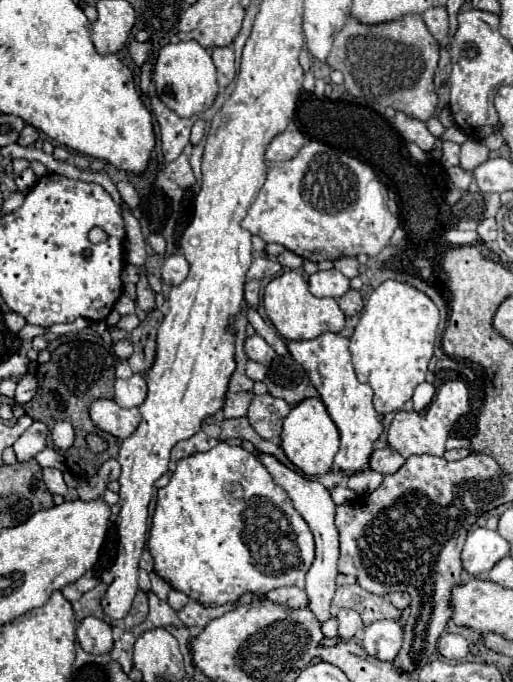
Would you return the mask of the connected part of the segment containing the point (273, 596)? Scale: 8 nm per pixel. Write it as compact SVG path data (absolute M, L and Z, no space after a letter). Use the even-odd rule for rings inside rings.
M276 588L276 590L268 592L266 598L272 602L278 602L278 604L284 604L288 608L300 608L300 606L308 604L308 596L302 588Z

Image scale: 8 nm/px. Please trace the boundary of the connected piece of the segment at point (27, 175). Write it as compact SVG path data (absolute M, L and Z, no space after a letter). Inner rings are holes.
M26 168L22 174L18 174L18 178L16 178L16 186L18 186L18 190L20 192L28 192L32 186L36 184L36 174L32 172L32 168Z

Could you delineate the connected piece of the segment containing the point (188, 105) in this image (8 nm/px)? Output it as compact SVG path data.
M196 40L166 44L158 52L158 58L154 64L154 86L156 86L158 98L182 118L190 118L192 114L200 114L208 110L218 94L216 66L212 62L212 56Z

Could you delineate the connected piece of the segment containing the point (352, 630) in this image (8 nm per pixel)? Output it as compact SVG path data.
M340 608L336 612L336 618L338 618L338 636L342 640L350 640L350 638L358 636L358 632L362 630L362 618L356 610Z

